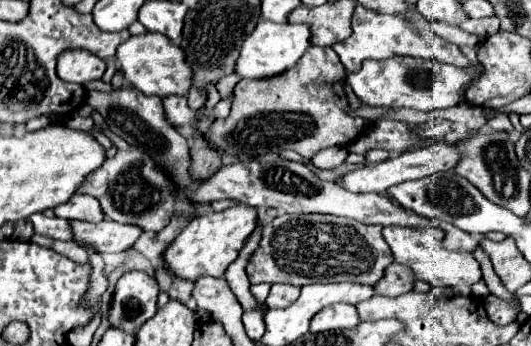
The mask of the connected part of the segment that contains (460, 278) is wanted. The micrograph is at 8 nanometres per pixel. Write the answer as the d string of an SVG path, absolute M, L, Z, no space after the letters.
M383 227L383 237L391 247L391 253L397 263L413 269L417 279L427 281L437 289L451 289L453 295L471 295L471 287L481 281L481 267L473 255L459 255L455 251L447 251L441 247L443 231L439 229L423 229L415 231L409 227Z

